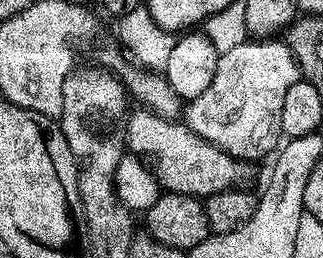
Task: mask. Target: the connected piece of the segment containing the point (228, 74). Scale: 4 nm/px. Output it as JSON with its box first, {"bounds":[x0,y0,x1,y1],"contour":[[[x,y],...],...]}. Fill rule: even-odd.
{"bounds":[185,38,299,162],"contour":[[[266,38],[261,42],[241,44],[236,50],[219,55],[216,74],[212,82],[208,82],[208,90],[189,101],[185,109],[185,123],[198,136],[233,156],[258,162],[261,156],[269,157],[279,147],[282,136],[280,109],[284,107],[289,88],[299,78],[294,51],[281,39]]]}

